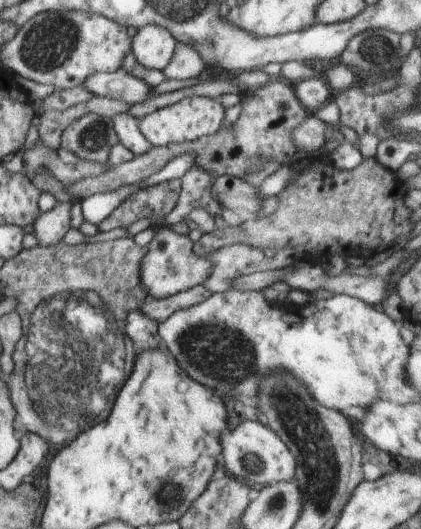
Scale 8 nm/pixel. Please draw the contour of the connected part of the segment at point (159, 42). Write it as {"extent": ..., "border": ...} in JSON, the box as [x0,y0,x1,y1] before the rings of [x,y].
{"extent":[131,25,179,71],"border":[[[148,25],[133,38],[131,52],[146,68],[162,71],[174,60],[179,42],[167,27]]]}

